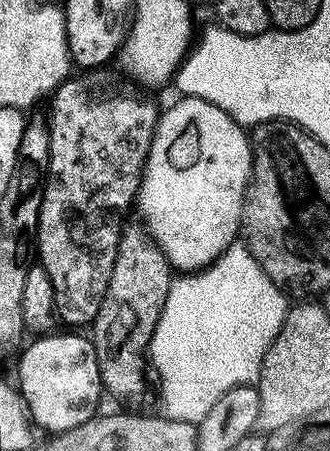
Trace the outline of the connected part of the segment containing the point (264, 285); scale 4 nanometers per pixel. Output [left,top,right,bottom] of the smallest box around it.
[149,243,289,422]

